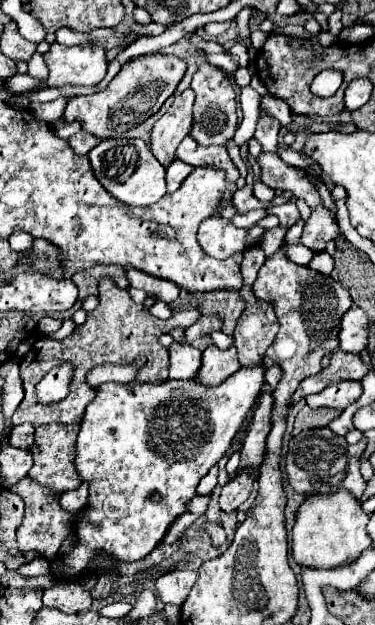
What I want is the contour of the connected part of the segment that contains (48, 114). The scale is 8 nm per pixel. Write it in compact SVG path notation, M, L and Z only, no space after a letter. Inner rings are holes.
M58 98L58 100L54 100L54 102L44 102L44 104L32 102L32 104L30 104L30 110L32 110L32 114L34 114L38 120L44 120L44 122L52 124L52 122L56 122L56 120L62 118L64 108L66 108L66 102L68 102L68 98Z

